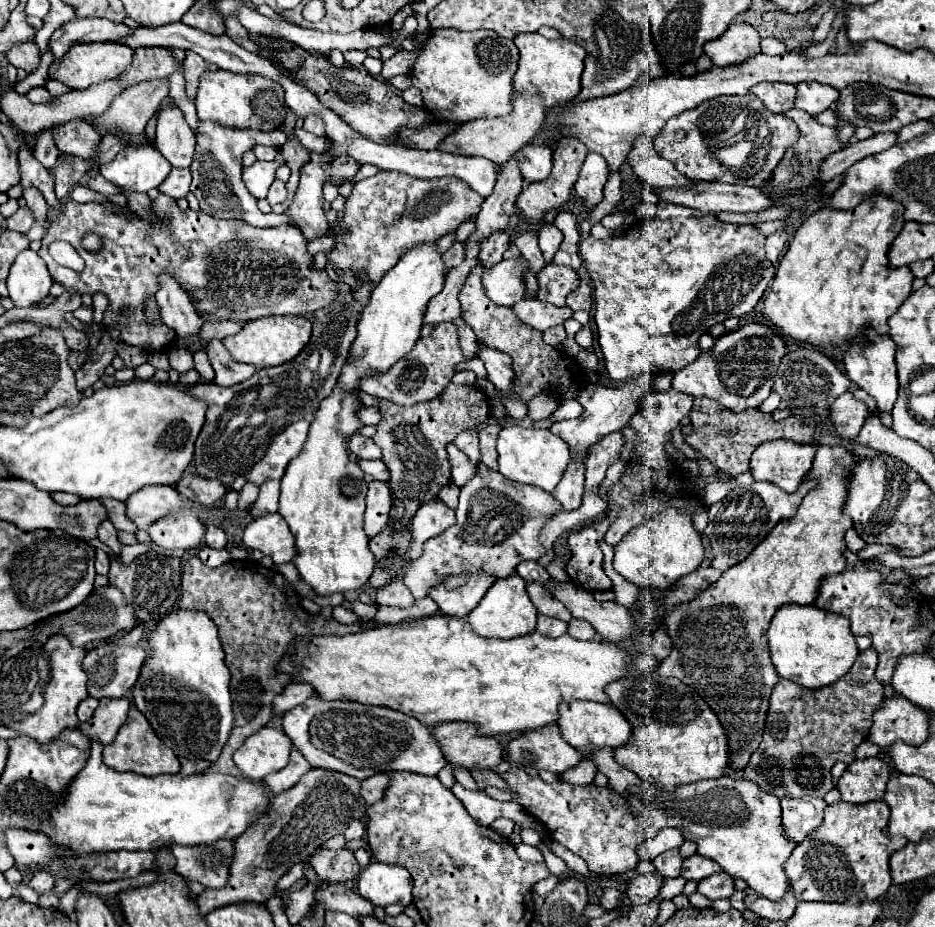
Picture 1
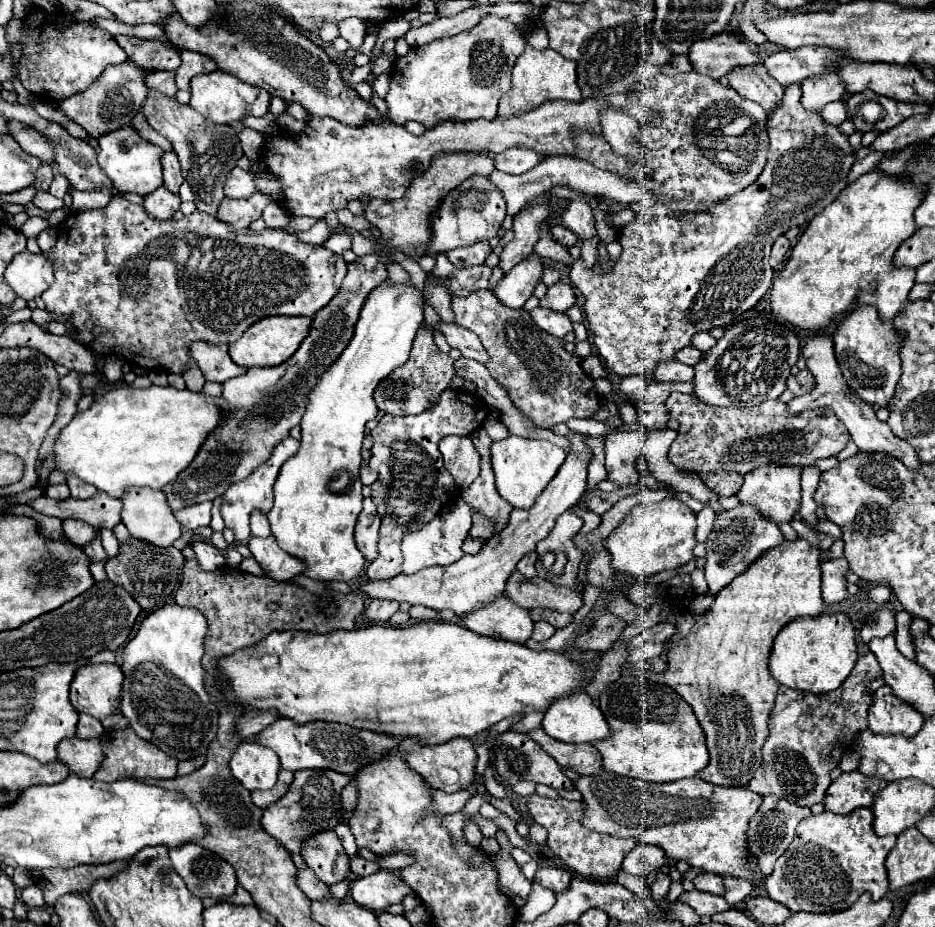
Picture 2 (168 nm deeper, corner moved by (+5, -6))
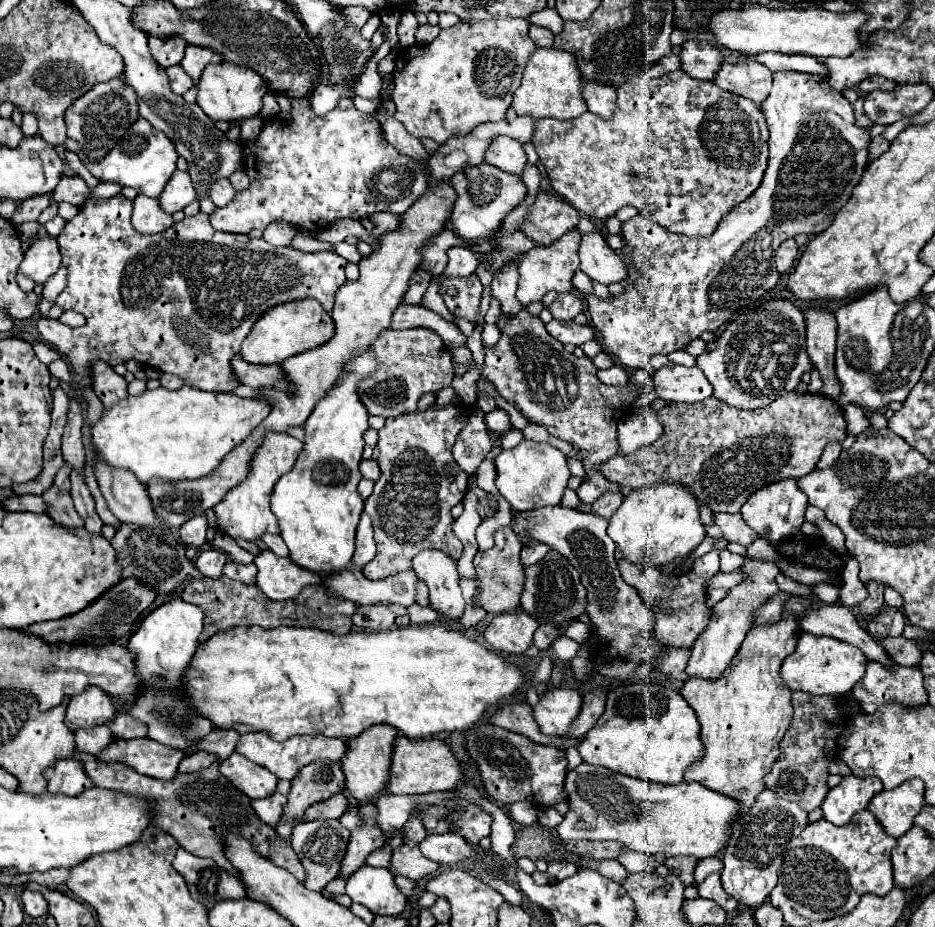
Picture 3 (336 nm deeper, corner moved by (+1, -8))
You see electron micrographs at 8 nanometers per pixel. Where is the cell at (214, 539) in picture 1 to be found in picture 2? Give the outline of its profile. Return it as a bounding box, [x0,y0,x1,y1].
[192,542,226,570]

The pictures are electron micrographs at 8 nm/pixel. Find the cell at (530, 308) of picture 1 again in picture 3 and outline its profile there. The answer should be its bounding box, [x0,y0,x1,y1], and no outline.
[546,320,594,346]

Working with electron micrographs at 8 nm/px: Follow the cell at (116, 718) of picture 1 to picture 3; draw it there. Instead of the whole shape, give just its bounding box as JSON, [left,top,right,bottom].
[44,756,92,796]

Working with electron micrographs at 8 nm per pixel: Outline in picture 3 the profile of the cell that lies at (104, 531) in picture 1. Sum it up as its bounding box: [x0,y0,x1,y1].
[42,486,84,528]

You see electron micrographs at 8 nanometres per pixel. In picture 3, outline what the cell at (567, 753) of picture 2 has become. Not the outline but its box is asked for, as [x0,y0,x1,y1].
[490,702,580,750]

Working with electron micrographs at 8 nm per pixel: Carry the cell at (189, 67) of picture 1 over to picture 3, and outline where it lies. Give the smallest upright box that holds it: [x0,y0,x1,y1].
[180,46,222,84]

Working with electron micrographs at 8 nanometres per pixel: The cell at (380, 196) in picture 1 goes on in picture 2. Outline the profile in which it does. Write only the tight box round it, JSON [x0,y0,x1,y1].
[430,176,506,252]

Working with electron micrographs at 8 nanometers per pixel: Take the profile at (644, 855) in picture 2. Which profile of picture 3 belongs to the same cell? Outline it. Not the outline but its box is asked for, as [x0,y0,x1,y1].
[620,850,662,874]

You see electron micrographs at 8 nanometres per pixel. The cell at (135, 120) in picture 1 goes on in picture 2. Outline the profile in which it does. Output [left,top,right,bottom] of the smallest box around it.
[148,72,178,96]

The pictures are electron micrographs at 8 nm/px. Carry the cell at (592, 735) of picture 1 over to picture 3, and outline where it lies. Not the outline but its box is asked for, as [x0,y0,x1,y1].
[534,688,582,736]

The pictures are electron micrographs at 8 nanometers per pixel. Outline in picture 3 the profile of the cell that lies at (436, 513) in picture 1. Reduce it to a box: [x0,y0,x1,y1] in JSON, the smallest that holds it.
[412,550,464,620]

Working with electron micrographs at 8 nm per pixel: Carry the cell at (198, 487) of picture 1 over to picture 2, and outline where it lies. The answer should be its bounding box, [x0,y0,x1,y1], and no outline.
[176,502,212,530]

